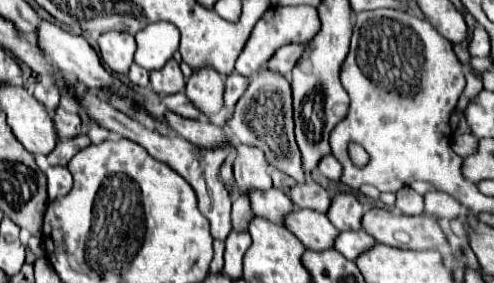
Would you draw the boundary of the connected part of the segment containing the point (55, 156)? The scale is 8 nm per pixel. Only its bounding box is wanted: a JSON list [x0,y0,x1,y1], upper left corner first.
[46,134,90,166]

